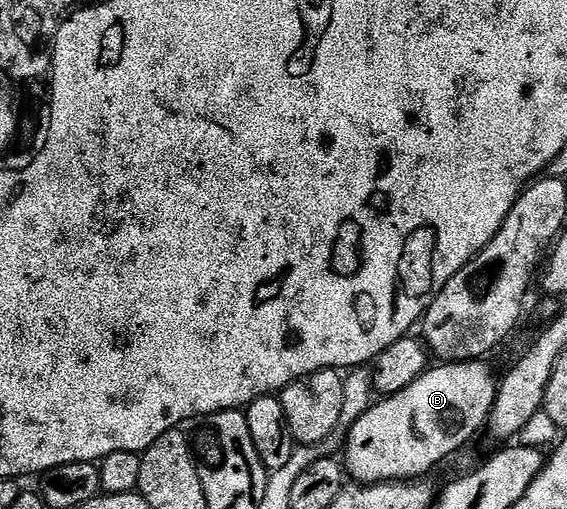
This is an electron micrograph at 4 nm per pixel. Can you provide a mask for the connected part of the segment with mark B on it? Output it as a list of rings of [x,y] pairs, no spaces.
[[[480,359],[432,365],[406,390],[371,404],[362,418],[356,420],[352,430],[346,433],[343,460],[348,475],[362,484],[412,481],[430,475],[435,466],[459,451],[481,428],[486,427],[499,387],[498,377],[487,363]]]

